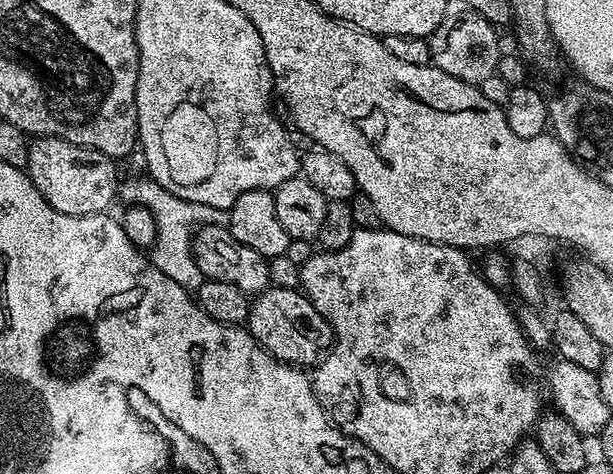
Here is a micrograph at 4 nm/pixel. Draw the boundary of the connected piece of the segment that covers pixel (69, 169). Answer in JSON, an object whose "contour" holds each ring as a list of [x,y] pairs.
{"contour":[[[38,136],[30,142],[24,169],[52,208],[68,216],[88,216],[107,213],[114,198],[116,202],[119,197],[120,177],[114,166],[117,166],[115,159],[88,146],[73,146],[61,136]]]}

